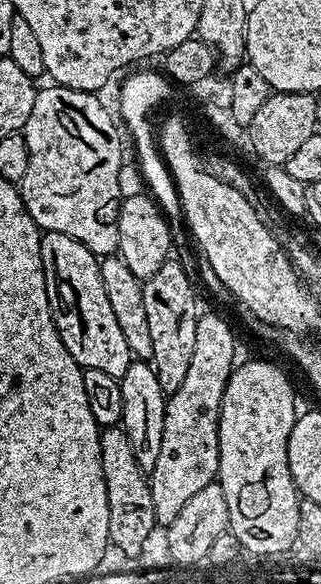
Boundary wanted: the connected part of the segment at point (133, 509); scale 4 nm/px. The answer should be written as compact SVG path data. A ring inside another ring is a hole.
M121 425L107 426L100 433L100 462L104 468L104 484L108 488L108 532L115 551L127 556L141 555L150 533L159 525L156 520L156 508L152 502L152 488L147 471L140 468L136 462L136 455L132 452L132 444L128 441L126 431Z

